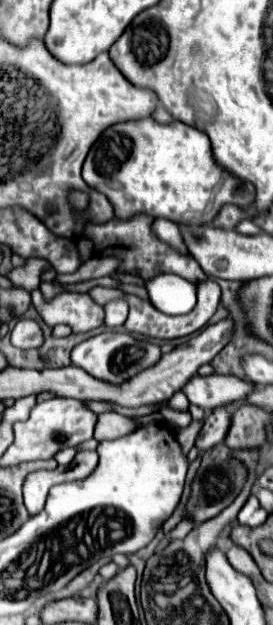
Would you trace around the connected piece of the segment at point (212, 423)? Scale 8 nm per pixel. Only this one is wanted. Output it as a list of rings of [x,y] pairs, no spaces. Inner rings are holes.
[[[224,407],[214,409],[206,417],[206,421],[204,421],[204,425],[202,425],[200,433],[198,433],[198,439],[196,439],[198,453],[204,453],[212,445],[224,441],[224,433],[228,431],[228,417],[230,417],[230,409],[224,409]]]

